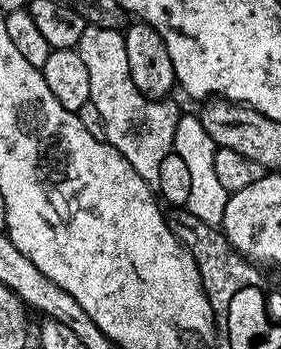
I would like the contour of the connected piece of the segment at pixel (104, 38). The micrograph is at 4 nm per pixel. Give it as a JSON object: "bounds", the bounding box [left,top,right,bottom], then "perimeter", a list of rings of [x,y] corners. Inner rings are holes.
{"bounds":[76,24,181,187],"perimeter":[[[85,24],[76,50],[89,72],[90,101],[101,112],[105,141],[122,154],[148,185],[155,187],[162,160],[173,152],[181,108],[172,99],[141,95],[130,76],[126,43],[120,29],[99,29],[97,25]]]}

